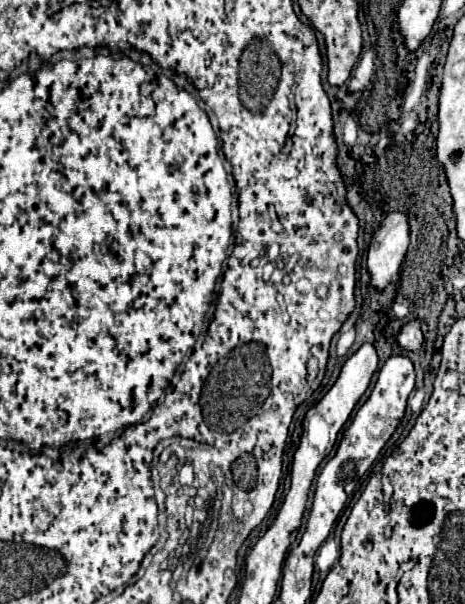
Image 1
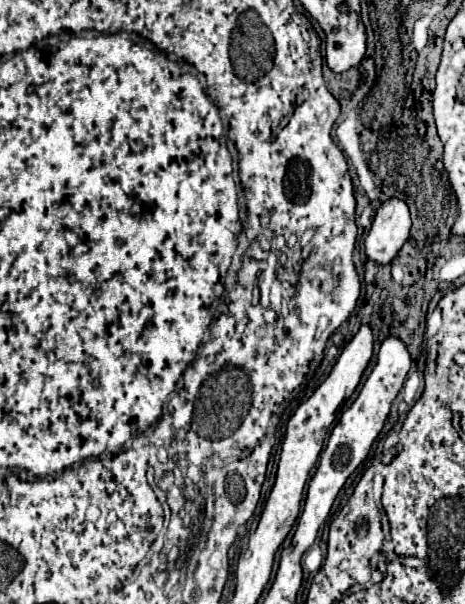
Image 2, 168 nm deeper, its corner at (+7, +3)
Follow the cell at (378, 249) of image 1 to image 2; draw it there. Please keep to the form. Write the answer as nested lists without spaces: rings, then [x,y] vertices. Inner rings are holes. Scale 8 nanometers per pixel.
[[[396,197],[384,201],[378,207],[372,229],[364,239],[366,255],[380,265],[390,263],[398,255],[400,247],[406,243],[408,231],[410,231],[408,205]]]

